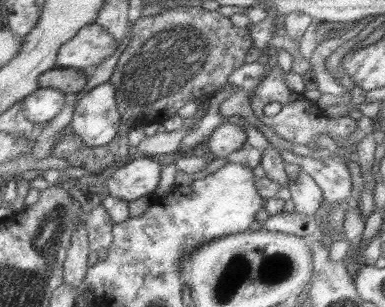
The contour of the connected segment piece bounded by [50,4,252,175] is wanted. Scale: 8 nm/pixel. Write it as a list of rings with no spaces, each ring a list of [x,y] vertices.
[[[177,5],[169,7],[155,14],[155,16],[140,16],[131,27],[131,39],[123,48],[116,65],[108,79],[113,84],[115,95],[115,106],[119,113],[119,126],[115,137],[104,146],[85,147],[73,132],[66,133],[54,145],[51,157],[62,159],[69,167],[83,168],[88,172],[99,175],[113,164],[119,164],[128,158],[127,132],[133,126],[143,124],[160,124],[167,118],[175,115],[178,108],[181,108],[189,100],[209,100],[213,92],[227,82],[229,73],[240,68],[244,63],[245,52],[252,46],[247,27],[235,27],[229,21],[229,17],[223,16],[218,9],[206,10],[200,6]]]

